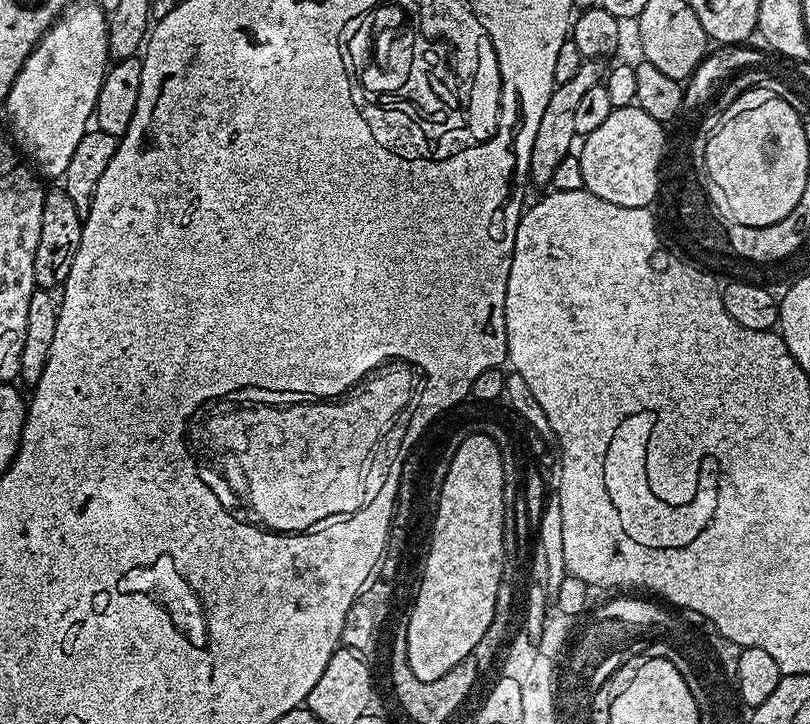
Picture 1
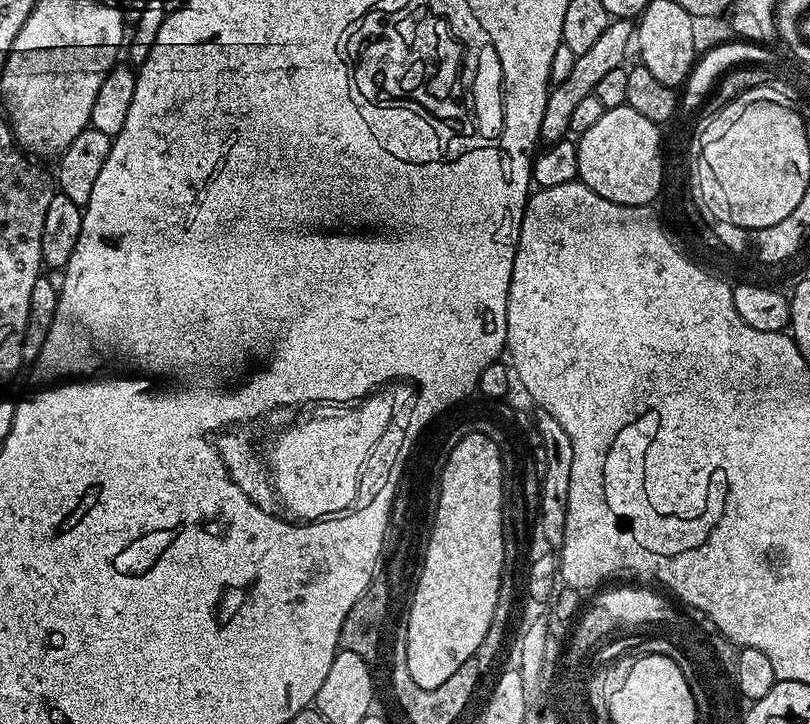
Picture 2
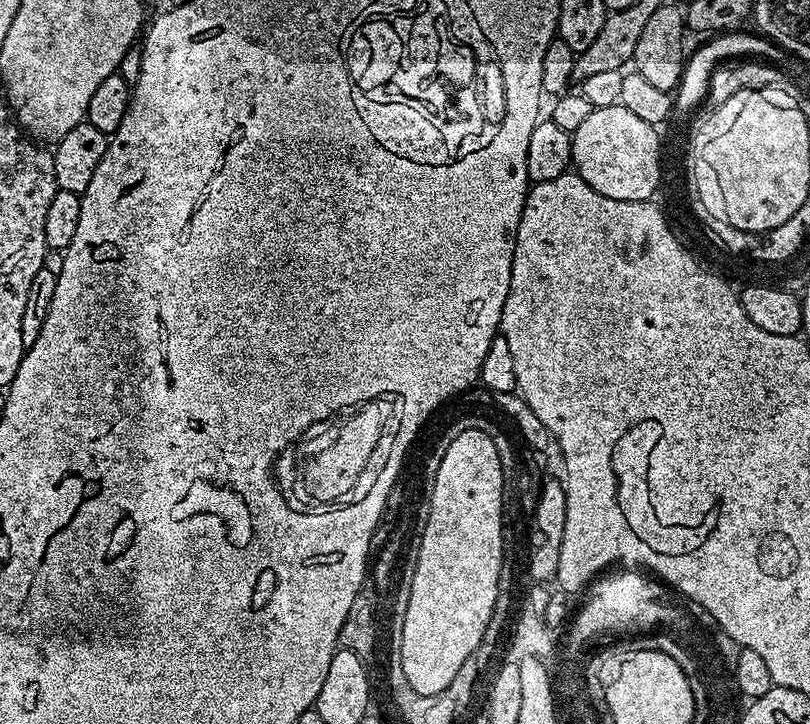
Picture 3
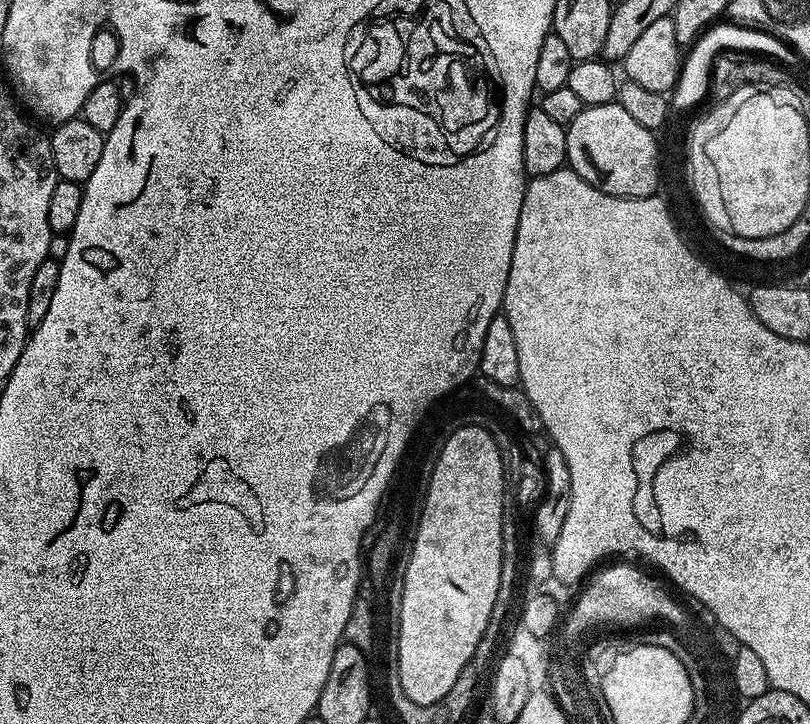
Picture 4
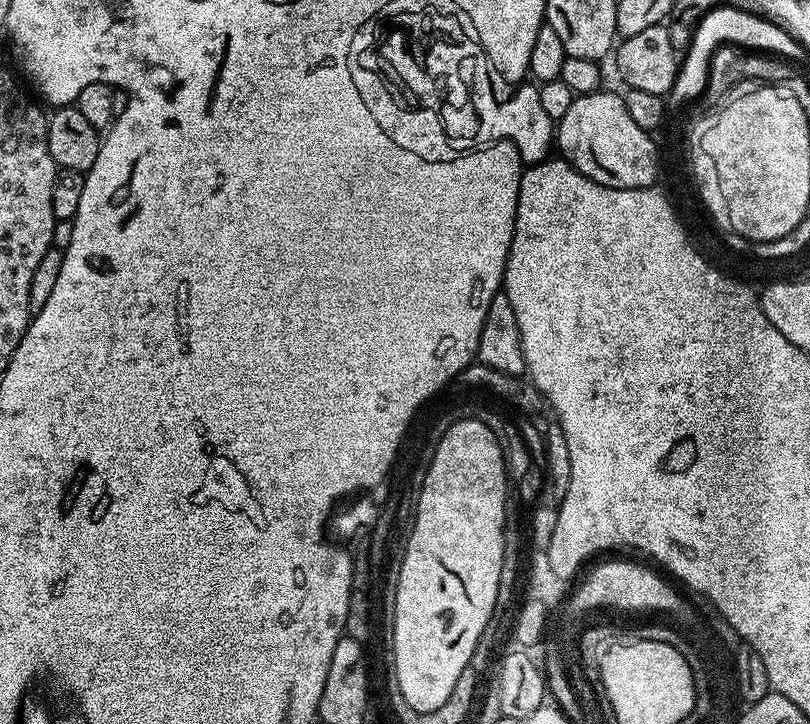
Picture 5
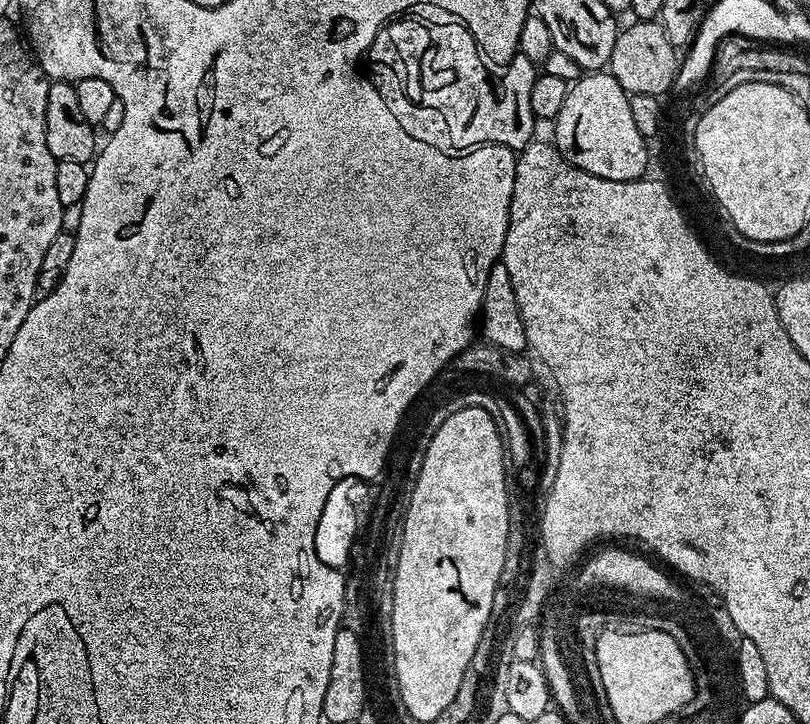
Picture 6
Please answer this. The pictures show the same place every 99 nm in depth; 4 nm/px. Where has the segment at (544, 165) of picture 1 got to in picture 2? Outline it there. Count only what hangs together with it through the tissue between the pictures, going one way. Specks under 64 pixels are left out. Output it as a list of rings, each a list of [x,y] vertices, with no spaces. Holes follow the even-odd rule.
[[[616,18],[609,22],[606,26],[606,30],[602,30],[601,36],[594,41],[594,46],[590,46],[590,50],[586,50],[586,54],[577,56],[574,66],[570,70],[570,75],[567,76],[561,84],[555,85],[555,87],[549,91],[548,101],[546,102],[546,114],[542,114],[542,126],[540,127],[540,140],[543,141],[545,145],[550,145],[554,142],[558,142],[559,140],[563,140],[569,135],[570,117],[574,115],[574,109],[576,109],[587,96],[591,96],[595,93],[598,81],[600,81],[607,72],[614,70],[615,68],[619,68],[625,63],[623,61],[624,55],[627,54],[628,48],[630,52],[630,45],[633,43],[633,40],[633,21],[628,18]]]

